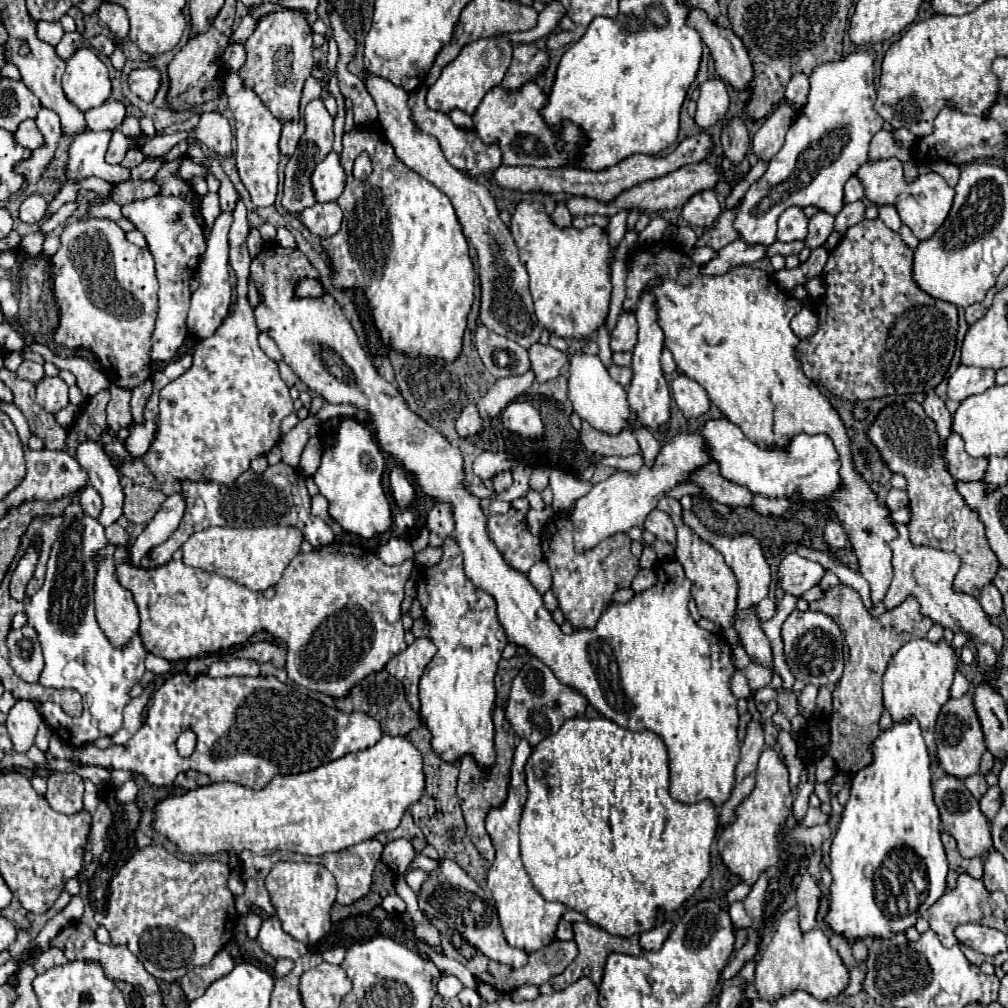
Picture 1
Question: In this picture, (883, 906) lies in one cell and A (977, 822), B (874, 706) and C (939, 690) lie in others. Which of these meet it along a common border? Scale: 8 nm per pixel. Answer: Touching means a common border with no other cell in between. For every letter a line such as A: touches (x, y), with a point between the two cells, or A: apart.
A: touches (936, 806)
B: touches (871, 756)
C: touches (921, 734)

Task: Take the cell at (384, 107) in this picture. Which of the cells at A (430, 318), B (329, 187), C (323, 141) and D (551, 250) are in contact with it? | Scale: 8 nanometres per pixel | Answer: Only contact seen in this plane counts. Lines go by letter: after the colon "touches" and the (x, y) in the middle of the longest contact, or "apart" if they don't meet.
A: touches (424, 179)
B: apart
C: apart
D: touches (528, 277)

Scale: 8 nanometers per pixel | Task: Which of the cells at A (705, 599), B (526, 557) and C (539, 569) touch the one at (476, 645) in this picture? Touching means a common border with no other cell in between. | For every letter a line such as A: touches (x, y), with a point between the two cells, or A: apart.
A: apart
B: apart
C: apart

